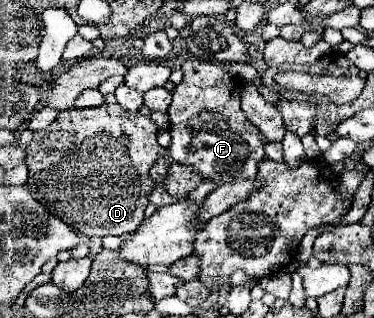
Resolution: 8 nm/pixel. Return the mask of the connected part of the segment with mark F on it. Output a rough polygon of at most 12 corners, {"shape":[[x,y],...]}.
{"shape":[[188,59],[172,161],[218,185],[256,179],[264,137],[224,63]]}

